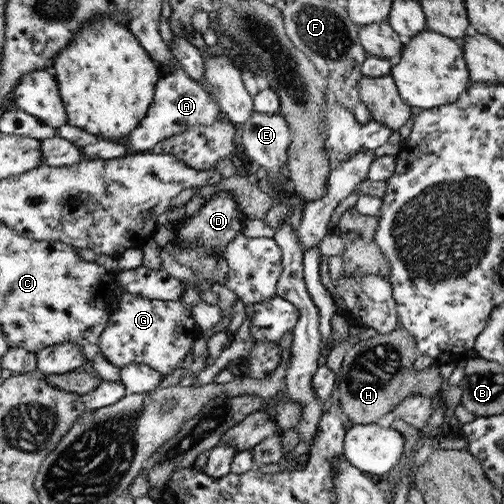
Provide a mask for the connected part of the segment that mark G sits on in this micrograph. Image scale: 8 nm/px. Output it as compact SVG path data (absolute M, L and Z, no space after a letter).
M126 290L111 310L110 322L101 334L100 350L118 368L140 362L168 376L184 368L184 358L192 353L192 346L202 337L202 332L192 318L191 309L180 299L152 300Z

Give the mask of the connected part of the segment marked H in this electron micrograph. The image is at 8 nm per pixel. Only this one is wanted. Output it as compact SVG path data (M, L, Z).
M399 327L388 334L376 333L374 337L350 346L340 372L335 375L344 417L355 425L372 424L390 414L408 395L432 398L439 394L444 384L440 369L436 366L424 370L415 369L418 357L416 348L417 338L413 333Z

